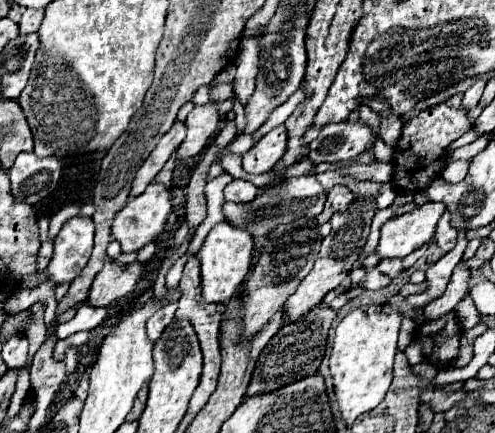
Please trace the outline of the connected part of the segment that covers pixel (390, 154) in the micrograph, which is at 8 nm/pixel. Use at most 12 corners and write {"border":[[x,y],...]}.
{"border":[[382,138],[374,144],[374,154],[380,162],[392,162],[394,150]]}

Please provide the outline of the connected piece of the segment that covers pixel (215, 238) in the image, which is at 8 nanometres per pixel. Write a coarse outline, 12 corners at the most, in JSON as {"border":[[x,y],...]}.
{"border":[[220,222],[198,252],[202,298],[226,304],[250,270],[254,238]]}

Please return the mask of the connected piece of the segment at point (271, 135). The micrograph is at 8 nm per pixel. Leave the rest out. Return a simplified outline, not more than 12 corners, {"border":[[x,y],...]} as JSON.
{"border":[[286,126],[270,130],[242,156],[244,170],[262,174],[286,152]]}

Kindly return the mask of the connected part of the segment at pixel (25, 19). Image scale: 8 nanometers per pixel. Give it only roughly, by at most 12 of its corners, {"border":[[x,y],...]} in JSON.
{"border":[[26,8],[20,20],[20,34],[36,32],[44,10]]}

